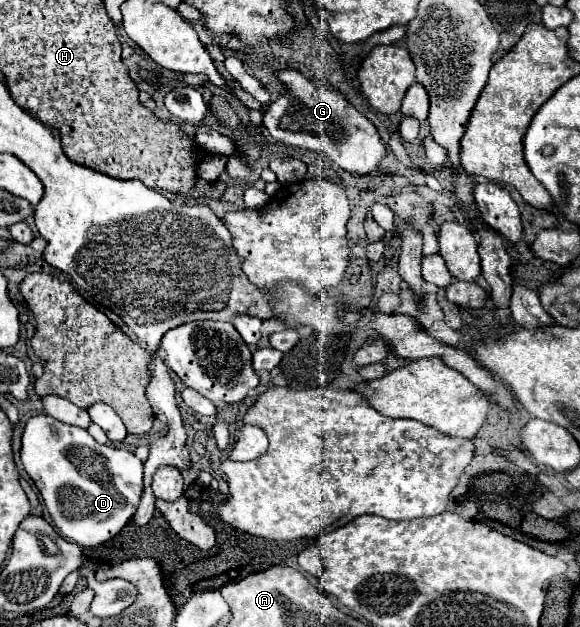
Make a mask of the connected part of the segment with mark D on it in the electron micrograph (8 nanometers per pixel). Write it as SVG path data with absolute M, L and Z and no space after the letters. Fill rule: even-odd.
M34 415L22 433L20 461L36 483L62 537L80 547L106 543L136 511L144 463L126 449L96 443L86 429L60 423L50 415Z

